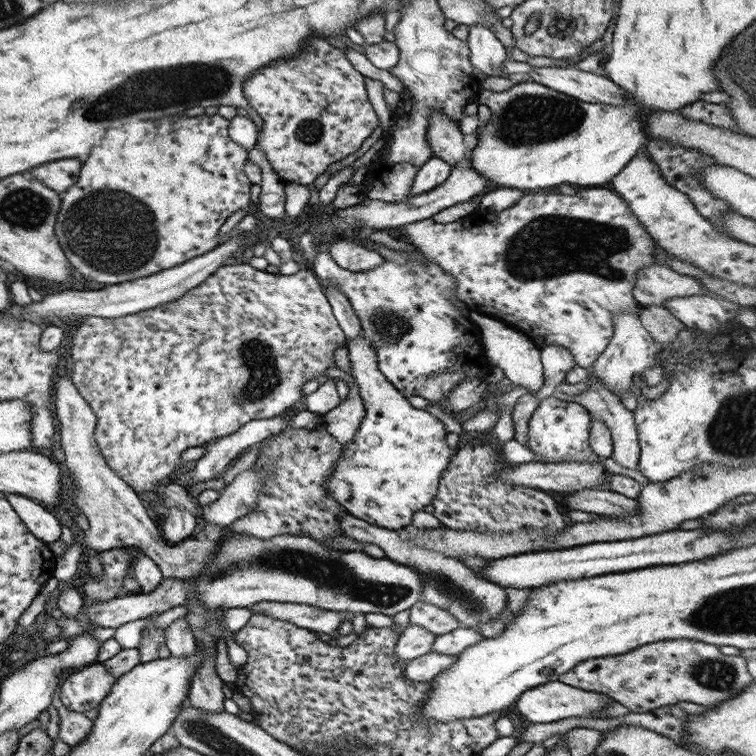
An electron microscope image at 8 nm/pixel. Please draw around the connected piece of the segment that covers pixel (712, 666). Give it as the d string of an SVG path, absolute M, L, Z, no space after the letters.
M679 638L641 644L615 656L583 660L571 670L559 674L557 680L573 688L606 694L629 712L645 713L676 702L693 702L713 708L737 696L753 682L753 677L741 656L722 654L713 644Z

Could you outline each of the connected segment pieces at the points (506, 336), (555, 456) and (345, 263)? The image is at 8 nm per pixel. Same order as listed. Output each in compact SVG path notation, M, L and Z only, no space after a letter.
M473 311L469 312L468 317L480 330L484 354L489 360L489 364L501 370L504 381L523 386L532 395L535 394L544 383L539 348L533 345L524 335L521 335L519 331L509 328L495 319Z
M543 398L527 422L525 448L544 463L601 462L588 445L590 416L587 410L573 402Z
M339 238L329 246L331 260L339 266L351 271L373 269L381 265L383 257L374 250L369 250L359 243L349 242Z

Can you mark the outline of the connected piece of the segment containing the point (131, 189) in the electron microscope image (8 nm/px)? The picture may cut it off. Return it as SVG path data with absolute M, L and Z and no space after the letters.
M183 112L165 116L165 118L157 118L157 120L147 120L147 122L139 122L137 124L123 124L119 128L113 128L109 132L105 132L99 140L99 146L91 148L91 154L85 158L85 162L81 164L81 172L79 178L75 180L75 184L69 186L63 196L61 196L61 204L57 211L57 219L53 227L53 234L59 242L61 252L67 258L69 264L85 278L97 282L98 286L116 285L124 283L136 278L151 276L159 271L183 264L187 260L191 260L209 250L213 250L218 245L219 226L227 220L230 214L235 210L248 210L249 204L249 188L251 183L243 172L243 166L247 161L247 150L239 144L231 141L227 135L228 120L221 118L215 114L211 116L198 115L189 117Z

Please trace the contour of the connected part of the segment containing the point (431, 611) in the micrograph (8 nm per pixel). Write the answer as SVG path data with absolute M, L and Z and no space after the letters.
M425 601L413 603L409 610L408 623L425 628L427 632L433 632L435 637L460 627L460 623L446 610Z

